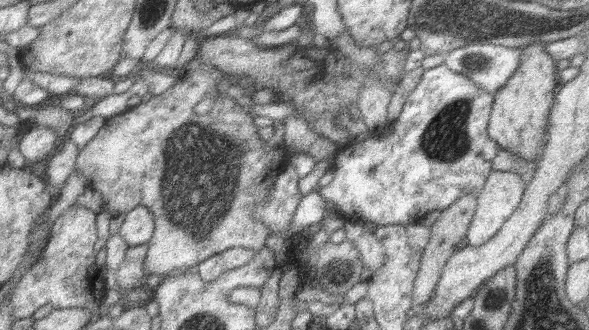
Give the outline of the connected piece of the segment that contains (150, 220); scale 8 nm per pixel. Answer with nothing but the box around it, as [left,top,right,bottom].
[119,207,157,247]

